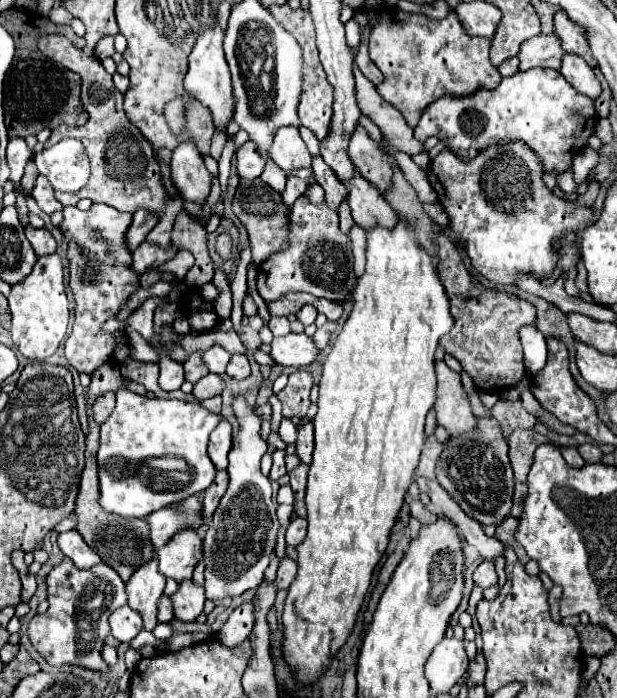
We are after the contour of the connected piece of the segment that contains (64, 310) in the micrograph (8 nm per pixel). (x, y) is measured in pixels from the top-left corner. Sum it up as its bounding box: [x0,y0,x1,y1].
[8,253,70,361]

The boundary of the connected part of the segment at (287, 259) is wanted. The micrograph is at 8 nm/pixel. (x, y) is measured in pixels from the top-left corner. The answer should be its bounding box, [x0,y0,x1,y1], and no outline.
[256,195,356,303]

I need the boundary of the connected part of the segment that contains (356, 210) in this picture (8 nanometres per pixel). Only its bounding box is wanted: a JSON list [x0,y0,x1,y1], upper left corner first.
[346,175,398,229]

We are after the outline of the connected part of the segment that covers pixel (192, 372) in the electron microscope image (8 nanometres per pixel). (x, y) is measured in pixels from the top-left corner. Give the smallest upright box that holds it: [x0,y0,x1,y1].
[184,351,208,383]

